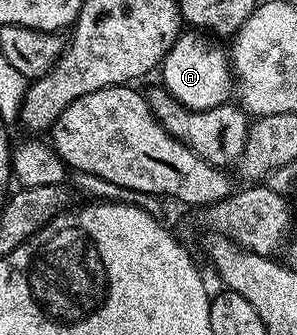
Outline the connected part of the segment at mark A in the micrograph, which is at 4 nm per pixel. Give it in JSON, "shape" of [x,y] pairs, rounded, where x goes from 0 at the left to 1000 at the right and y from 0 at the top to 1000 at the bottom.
{"shape":[[[626,87],[586,119],[545,173],[542,257],[559,263],[586,296],[606,301],[643,331],[737,319],[781,284],[781,203],[764,143],[744,140],[731,113],[663,87]]]}

